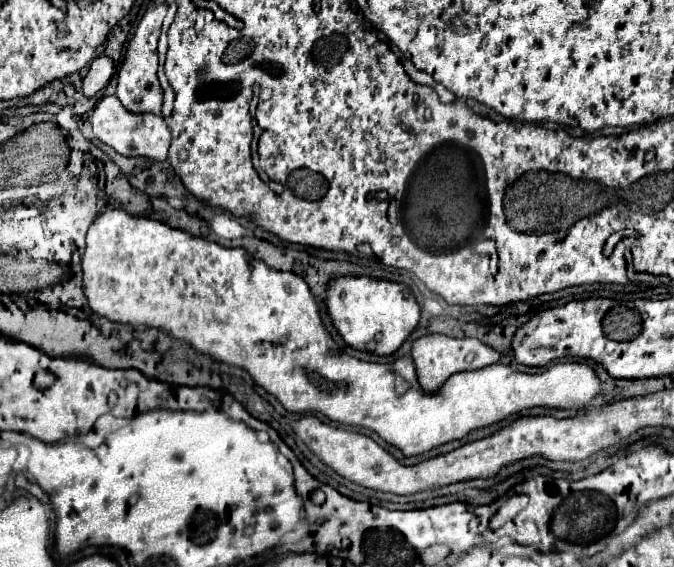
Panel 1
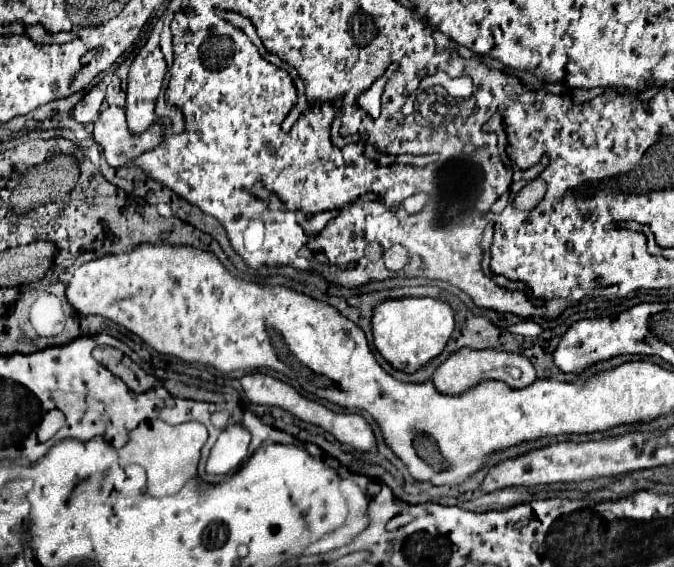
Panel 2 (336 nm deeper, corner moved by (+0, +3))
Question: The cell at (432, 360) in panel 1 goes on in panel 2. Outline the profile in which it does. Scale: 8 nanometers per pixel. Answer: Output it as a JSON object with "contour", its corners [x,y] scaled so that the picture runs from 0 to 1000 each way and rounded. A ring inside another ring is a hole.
{"contour":[[[685,612],[674,623],[668,623],[662,630],[659,640],[653,640],[641,661],[641,672],[644,672],[644,683],[653,690],[653,693],[662,693],[662,697],[680,697],[680,693],[688,693],[694,690],[697,683],[703,683],[706,675],[718,672],[718,668],[736,668],[736,672],[748,672],[754,675],[757,683],[763,686],[772,686],[772,683],[780,683],[786,679],[792,668],[795,668],[795,654],[789,647],[789,640],[777,630],[777,626],[769,626],[769,623],[754,623],[754,619],[739,619],[739,616],[694,616],[694,612]],[[760,651],[772,651],[772,665],[763,665],[760,661]]]}

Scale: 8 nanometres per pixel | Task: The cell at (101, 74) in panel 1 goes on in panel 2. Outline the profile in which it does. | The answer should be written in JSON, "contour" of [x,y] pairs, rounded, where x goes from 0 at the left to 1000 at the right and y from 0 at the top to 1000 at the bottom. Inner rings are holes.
{"contour":[[[139,150],[134,160],[128,160],[122,178],[110,189],[110,210],[116,217],[139,217],[148,203],[151,178],[154,178],[154,157]]]}

